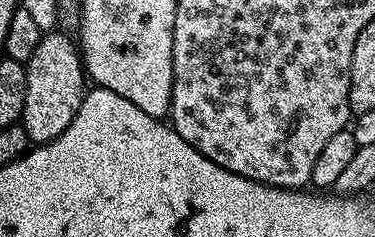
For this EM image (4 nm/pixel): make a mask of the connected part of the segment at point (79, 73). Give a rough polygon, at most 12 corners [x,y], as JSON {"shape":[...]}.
{"shape":[[43,34],[25,64],[20,122],[34,146],[76,118],[88,88],[79,45]]}

